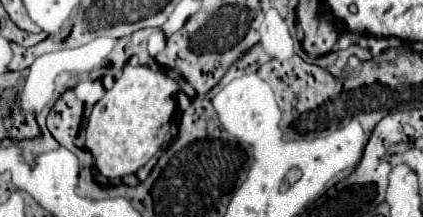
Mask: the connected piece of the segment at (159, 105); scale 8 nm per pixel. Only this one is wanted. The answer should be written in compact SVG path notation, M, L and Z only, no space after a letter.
M131 64L123 68L123 76L95 104L85 128L85 148L93 154L95 166L105 178L135 174L163 148L161 140L173 126L177 94L179 82L161 70Z

